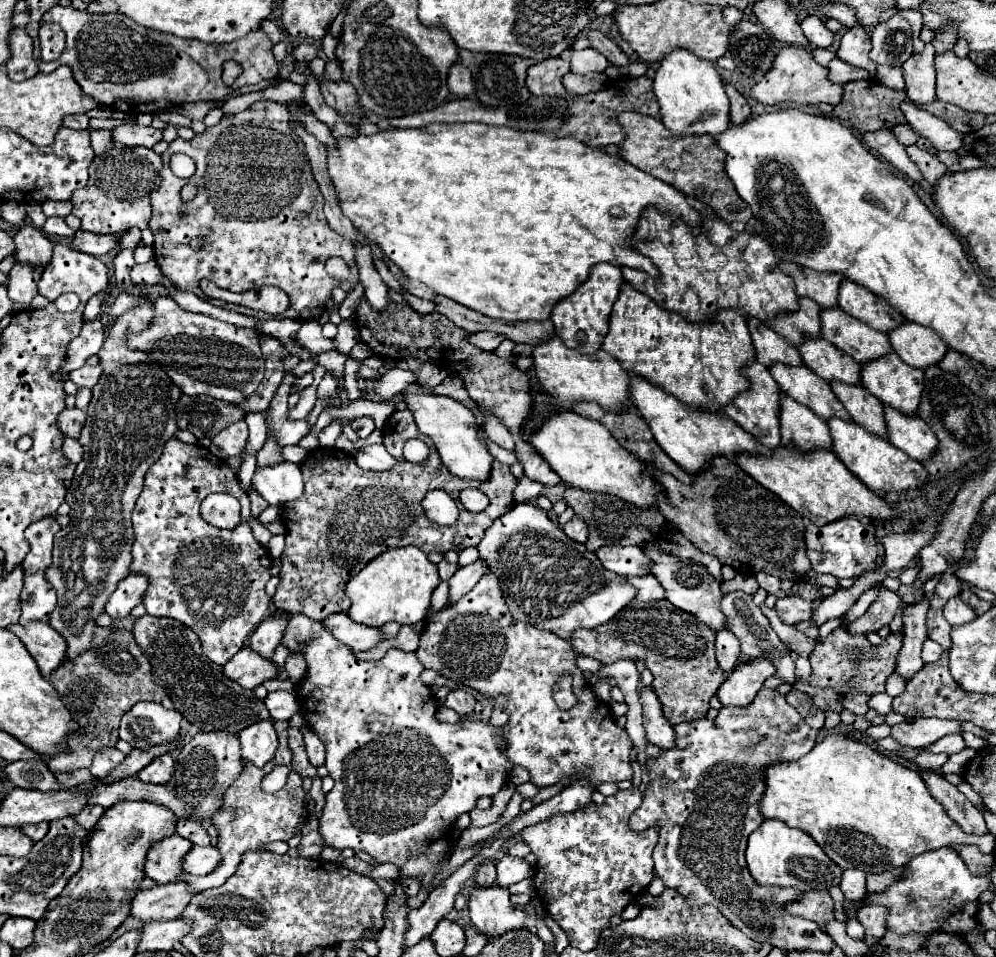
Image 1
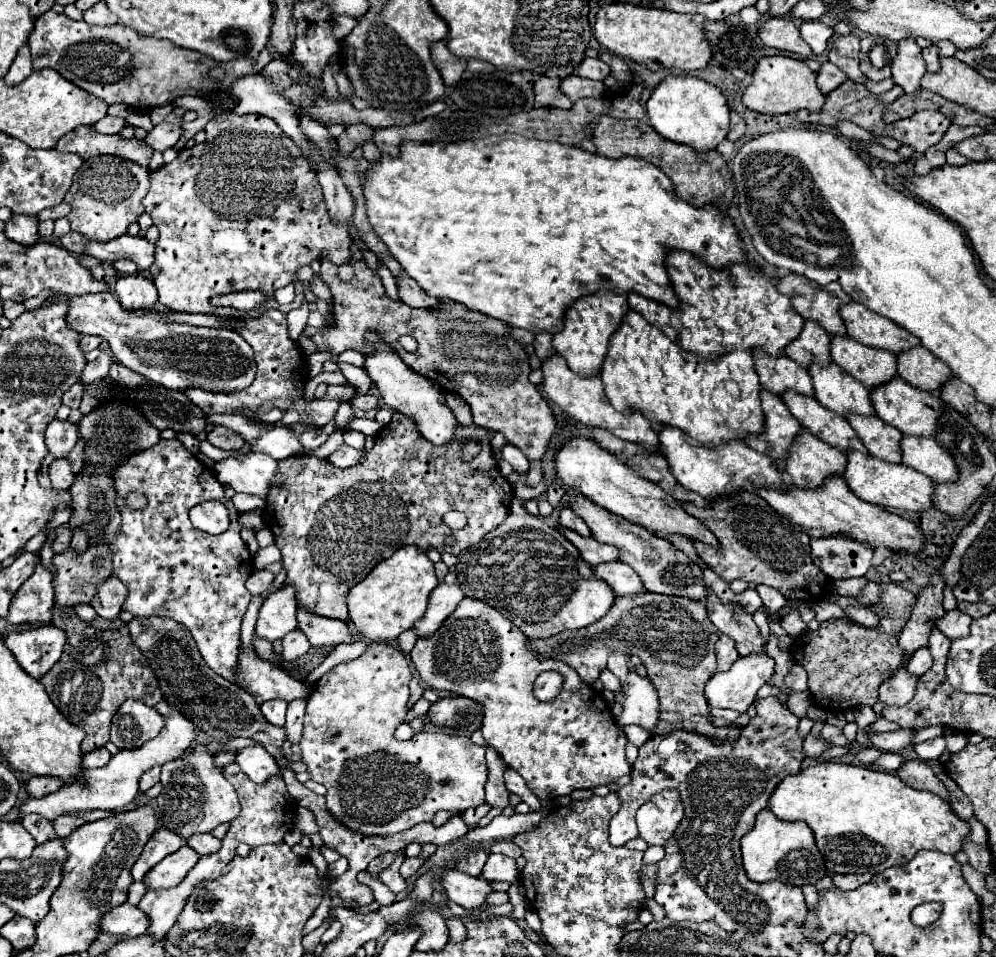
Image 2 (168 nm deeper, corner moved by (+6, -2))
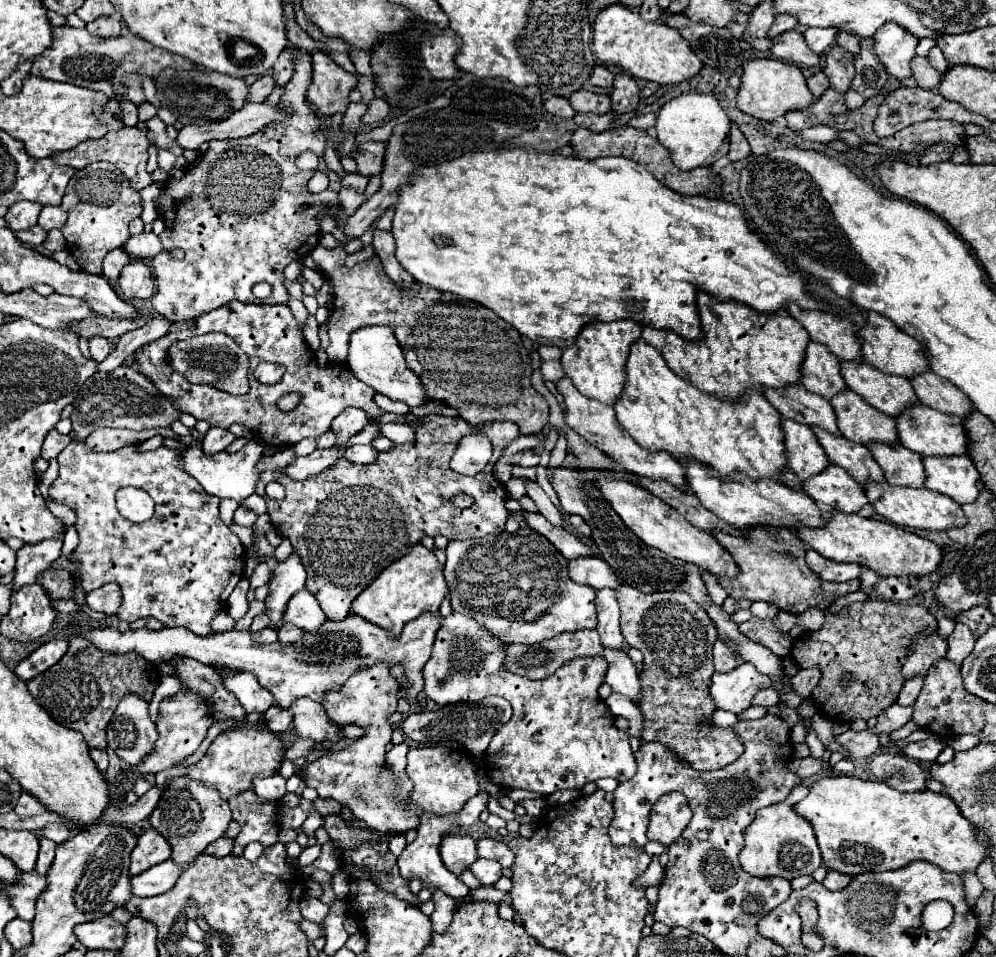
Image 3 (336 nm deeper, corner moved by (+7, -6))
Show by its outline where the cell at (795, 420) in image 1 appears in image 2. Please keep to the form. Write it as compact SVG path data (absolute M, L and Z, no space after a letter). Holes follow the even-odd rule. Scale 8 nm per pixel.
M803 429L793 443L787 473L797 489L815 489L829 477L843 477L843 467L847 465L843 451L813 437L807 429Z

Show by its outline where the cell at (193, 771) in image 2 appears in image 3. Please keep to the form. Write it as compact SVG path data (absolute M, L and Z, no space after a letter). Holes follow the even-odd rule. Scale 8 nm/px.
M174 777L168 779L162 799L158 801L158 807L150 815L150 823L160 835L168 839L172 845L172 859L180 863L180 867L186 867L196 859L208 843L222 837L228 823L232 821L228 801L222 799L222 795L216 791L216 787L208 787L204 783L198 783L190 777Z

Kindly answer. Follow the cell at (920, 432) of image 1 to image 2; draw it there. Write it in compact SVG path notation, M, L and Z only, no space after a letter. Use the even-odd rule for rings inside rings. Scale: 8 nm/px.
M905 435L901 441L903 463L913 467L915 471L927 475L937 483L957 483L959 471L951 453L937 445L933 437L909 437Z

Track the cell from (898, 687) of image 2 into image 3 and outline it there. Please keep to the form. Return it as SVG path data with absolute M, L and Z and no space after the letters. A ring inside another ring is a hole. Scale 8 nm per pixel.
M892 703L890 707L886 707L886 711L882 711L878 715L878 723L876 727L872 729L876 735L880 733L890 733L898 727L902 727L904 723L910 721L910 715L912 715L912 707L904 707L904 705L898 705L898 703Z

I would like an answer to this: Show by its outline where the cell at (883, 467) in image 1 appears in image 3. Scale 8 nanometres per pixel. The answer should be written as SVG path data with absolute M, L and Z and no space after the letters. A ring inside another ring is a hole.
M866 481L862 487L870 505L876 509L876 513L894 525L902 525L902 527L906 525L906 527L928 529L928 531L946 531L956 525L958 527L966 525L966 517L960 505L938 491L932 491L926 487L902 487L902 485L896 487L888 483L876 483L876 481Z

